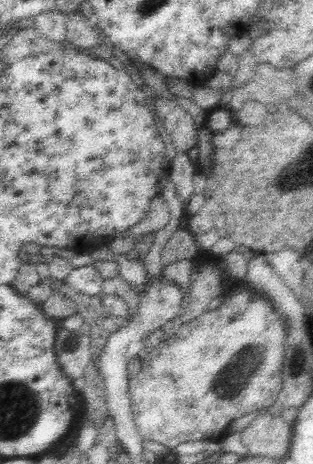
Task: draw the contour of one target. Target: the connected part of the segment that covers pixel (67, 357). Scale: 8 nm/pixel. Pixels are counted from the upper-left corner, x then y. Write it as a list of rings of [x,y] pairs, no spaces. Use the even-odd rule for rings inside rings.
[[[60,331],[60,351],[62,351],[62,359],[58,365],[64,372],[66,377],[82,377],[86,371],[86,367],[91,361],[91,338],[84,335],[81,331],[78,333],[72,332],[74,343],[77,346],[74,349],[64,349],[64,341],[70,337],[68,331]]]

